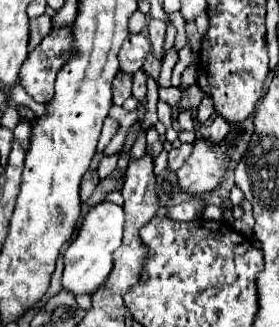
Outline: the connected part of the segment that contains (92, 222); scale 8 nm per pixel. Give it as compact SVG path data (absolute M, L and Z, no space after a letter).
M100 202L90 208L84 216L82 226L78 230L76 240L64 252L64 278L62 286L78 294L94 294L98 286L108 278L114 262L112 252L122 244L122 228L124 228L124 210L112 202Z

